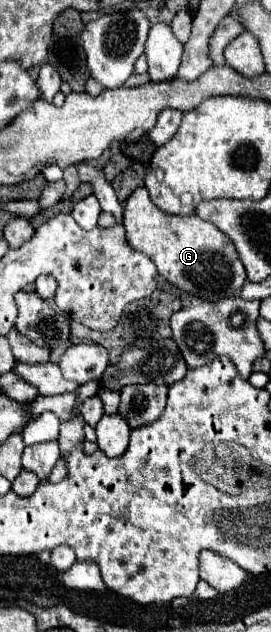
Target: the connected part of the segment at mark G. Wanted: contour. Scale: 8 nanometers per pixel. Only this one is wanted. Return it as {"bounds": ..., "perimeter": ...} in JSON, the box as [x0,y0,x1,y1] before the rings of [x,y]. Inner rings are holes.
{"bounds":[124,188,246,300],"perimeter":[[[136,188],[124,202],[126,240],[134,250],[146,254],[172,286],[202,300],[224,300],[236,296],[246,282],[246,270],[238,258],[232,240],[212,222],[200,216],[176,216],[162,212],[148,196],[148,190]]]}

